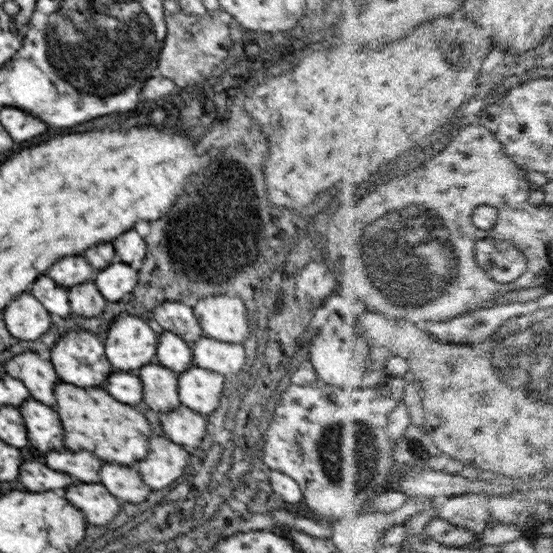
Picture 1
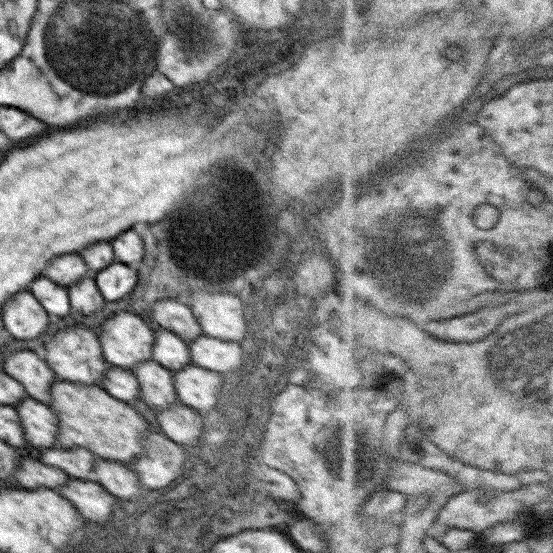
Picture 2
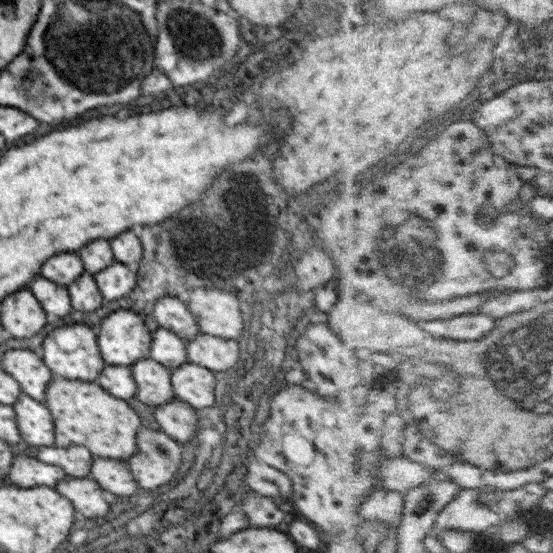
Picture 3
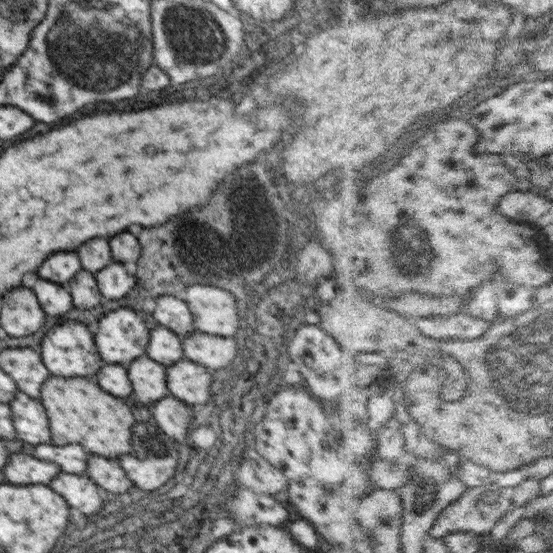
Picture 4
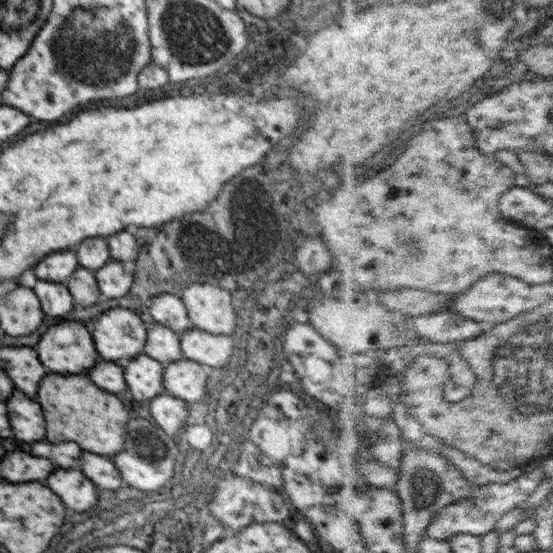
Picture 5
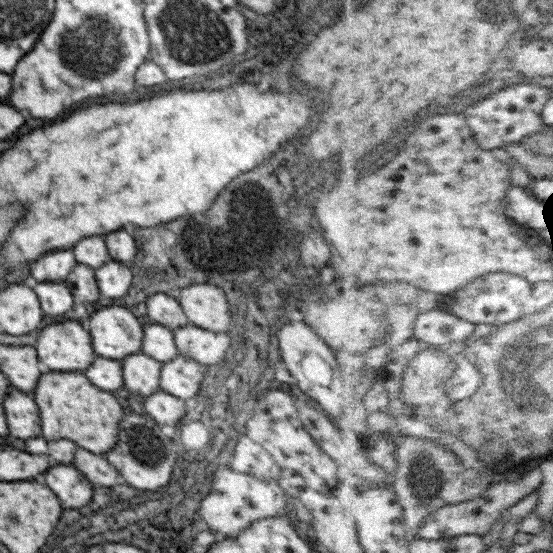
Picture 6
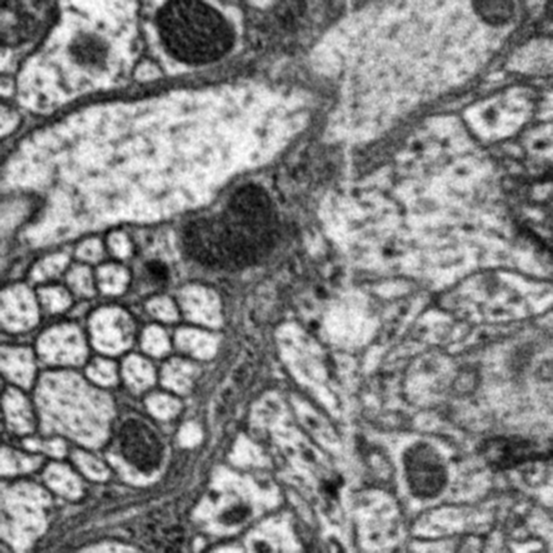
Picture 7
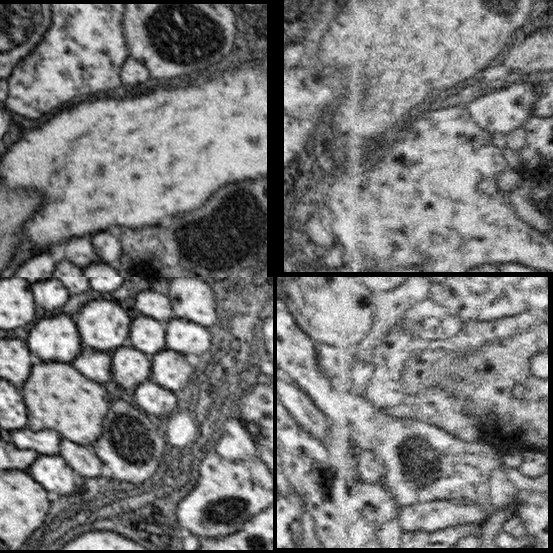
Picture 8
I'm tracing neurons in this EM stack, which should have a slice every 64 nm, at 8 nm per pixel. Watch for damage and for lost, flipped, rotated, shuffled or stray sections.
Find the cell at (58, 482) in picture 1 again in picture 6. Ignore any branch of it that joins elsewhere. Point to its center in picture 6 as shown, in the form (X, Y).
(11, 464)

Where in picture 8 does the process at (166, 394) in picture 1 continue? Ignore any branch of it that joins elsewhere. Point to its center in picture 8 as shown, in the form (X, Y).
(131, 367)

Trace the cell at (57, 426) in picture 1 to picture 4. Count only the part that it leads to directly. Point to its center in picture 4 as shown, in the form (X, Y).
(31, 423)

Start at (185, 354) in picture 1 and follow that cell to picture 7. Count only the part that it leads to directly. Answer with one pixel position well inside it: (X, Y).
(156, 342)

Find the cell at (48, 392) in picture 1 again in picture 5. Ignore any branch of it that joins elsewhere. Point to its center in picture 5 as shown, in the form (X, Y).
(22, 366)

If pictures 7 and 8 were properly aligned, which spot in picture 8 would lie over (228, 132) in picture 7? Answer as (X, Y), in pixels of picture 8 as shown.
(218, 135)

